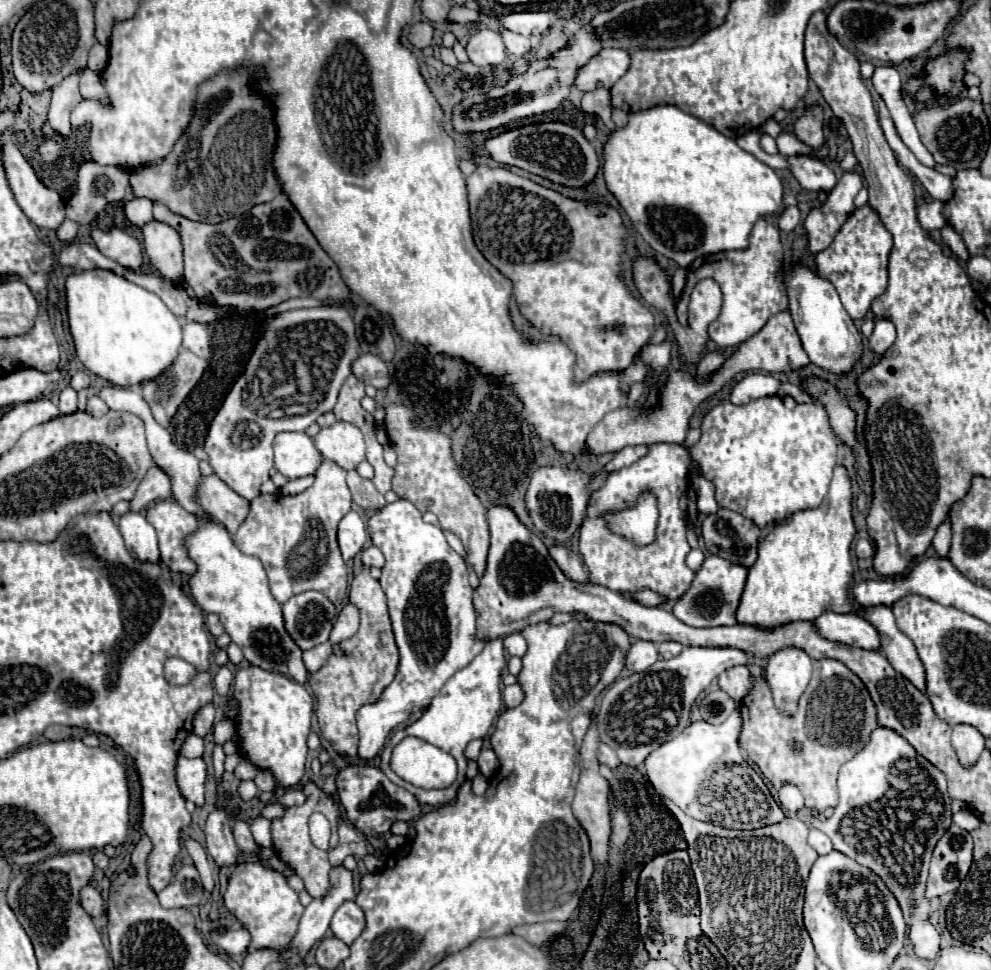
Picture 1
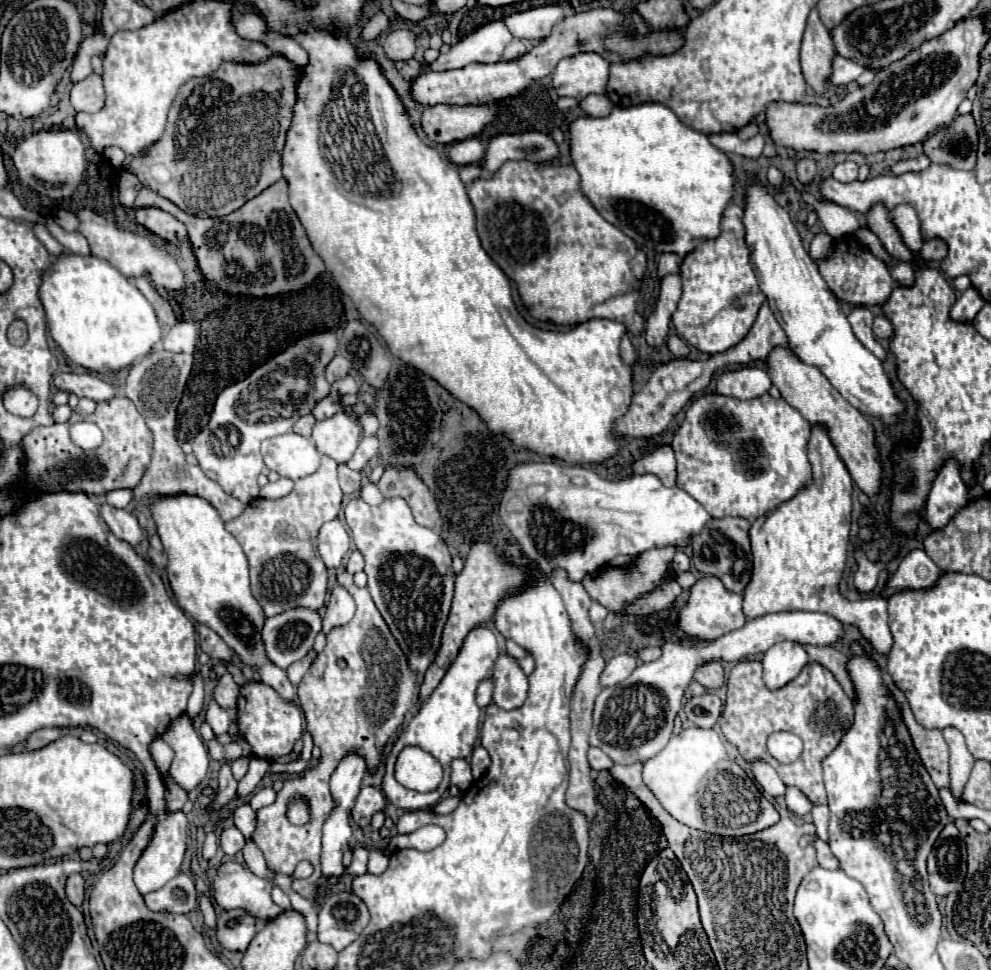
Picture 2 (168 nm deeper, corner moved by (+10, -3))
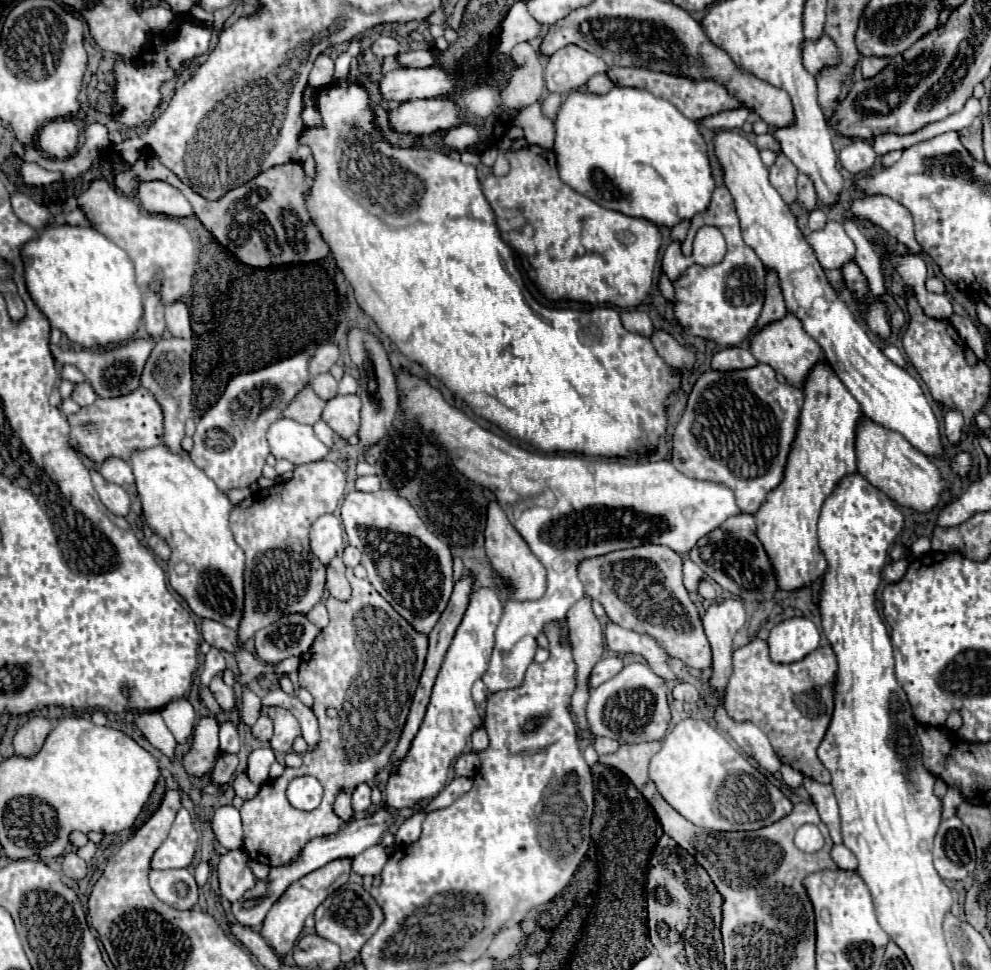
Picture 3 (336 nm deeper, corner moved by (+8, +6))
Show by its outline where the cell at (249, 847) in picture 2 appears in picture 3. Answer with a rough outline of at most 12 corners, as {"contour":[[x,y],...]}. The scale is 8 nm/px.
{"contour":[[375,844],[351,860],[351,870],[377,876],[393,848]]}

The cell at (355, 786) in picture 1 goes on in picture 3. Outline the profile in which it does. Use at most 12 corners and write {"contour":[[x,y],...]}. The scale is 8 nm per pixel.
{"contour":[[359,784],[353,790],[353,810],[363,814],[371,806],[371,788]]}

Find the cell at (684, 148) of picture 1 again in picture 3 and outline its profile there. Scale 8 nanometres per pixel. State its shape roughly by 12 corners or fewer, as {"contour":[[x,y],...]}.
{"contour":[[647,90],[571,92],[559,176],[673,228],[709,208],[699,124]]}

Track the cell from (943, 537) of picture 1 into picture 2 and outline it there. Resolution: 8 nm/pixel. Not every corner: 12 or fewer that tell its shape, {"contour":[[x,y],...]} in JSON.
{"contour":[[947,459],[927,499],[927,521],[941,529],[967,505],[959,463]]}

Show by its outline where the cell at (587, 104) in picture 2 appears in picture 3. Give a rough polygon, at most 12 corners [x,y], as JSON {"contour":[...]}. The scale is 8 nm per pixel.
{"contour":[[595,74],[587,82],[587,92],[607,94],[613,82],[607,74]]}

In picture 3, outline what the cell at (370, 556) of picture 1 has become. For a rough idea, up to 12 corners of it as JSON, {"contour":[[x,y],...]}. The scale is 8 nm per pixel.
{"contour":[[347,546],[343,560],[347,568],[361,562],[361,552],[355,546]]}

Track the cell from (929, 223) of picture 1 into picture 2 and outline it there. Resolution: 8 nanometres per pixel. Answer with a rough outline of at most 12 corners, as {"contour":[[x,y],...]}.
{"contour":[[897,205],[889,211],[903,243],[913,253],[923,245],[915,209]]}

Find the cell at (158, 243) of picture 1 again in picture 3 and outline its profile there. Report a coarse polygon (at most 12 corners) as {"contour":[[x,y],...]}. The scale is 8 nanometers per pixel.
{"contour":[[141,182],[137,196],[153,214],[185,218],[187,198],[167,182]]}

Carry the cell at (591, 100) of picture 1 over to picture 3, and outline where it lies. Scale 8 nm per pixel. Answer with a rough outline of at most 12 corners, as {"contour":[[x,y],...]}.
{"contour":[[549,94],[543,102],[543,112],[555,118],[561,96]]}

